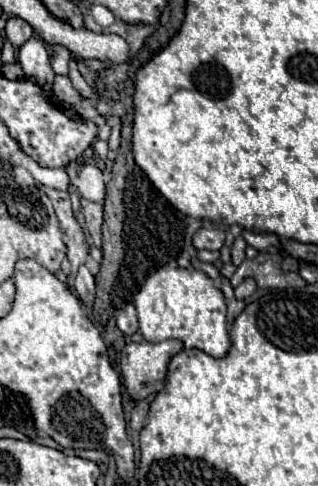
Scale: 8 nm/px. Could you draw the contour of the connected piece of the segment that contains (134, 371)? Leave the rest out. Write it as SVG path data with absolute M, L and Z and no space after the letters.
M168 339L160 343L130 343L122 349L120 369L126 389L134 401L146 399L164 387L168 361L182 347L182 341Z

